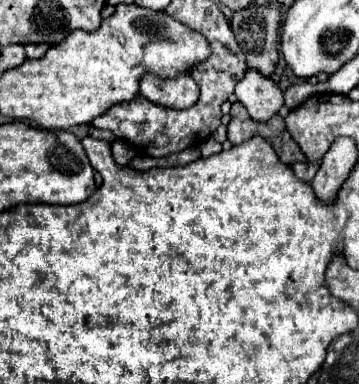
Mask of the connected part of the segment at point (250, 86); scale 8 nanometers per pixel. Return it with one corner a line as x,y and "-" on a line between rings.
248,70
236,84
236,98
246,106
252,120
268,122
284,104
284,92
270,78
256,70

